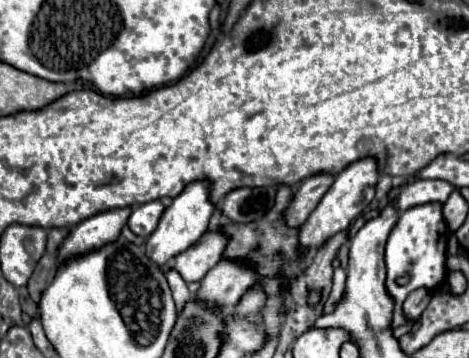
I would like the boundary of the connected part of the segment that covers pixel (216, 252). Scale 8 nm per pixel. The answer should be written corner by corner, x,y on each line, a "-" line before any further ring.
220,230
206,232
196,244
174,258
174,270
184,278
184,282
200,282
204,274
220,262
226,242
228,238
224,238

